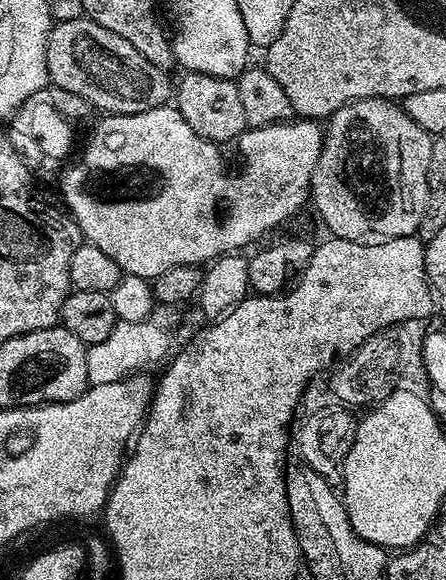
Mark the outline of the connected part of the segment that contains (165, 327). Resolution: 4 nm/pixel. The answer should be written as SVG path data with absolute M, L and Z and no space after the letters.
M158 304L148 314L148 318L140 318L140 322L119 320L115 324L112 334L108 334L108 338L104 338L104 342L96 342L87 347L86 357L88 358L90 384L120 382L143 370L150 370L146 368L152 367L153 364L161 365L175 347L174 331L178 328L178 311L179 309L175 305Z

